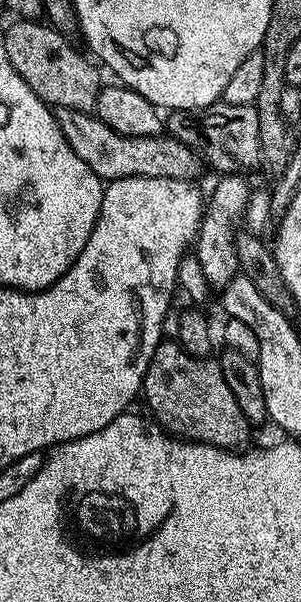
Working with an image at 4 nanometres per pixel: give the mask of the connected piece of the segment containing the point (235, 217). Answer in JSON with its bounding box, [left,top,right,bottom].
[195,174,251,290]

